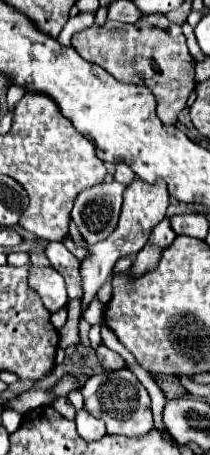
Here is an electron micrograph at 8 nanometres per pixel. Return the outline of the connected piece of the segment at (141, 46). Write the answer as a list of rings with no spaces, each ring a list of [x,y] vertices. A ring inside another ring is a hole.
[[[142,16],[136,24],[106,22],[104,26],[90,26],[72,36],[72,48],[88,62],[98,64],[118,82],[146,84],[158,102],[158,118],[162,124],[176,124],[180,110],[186,106],[194,90],[194,58],[188,54],[182,28],[166,16]]]

